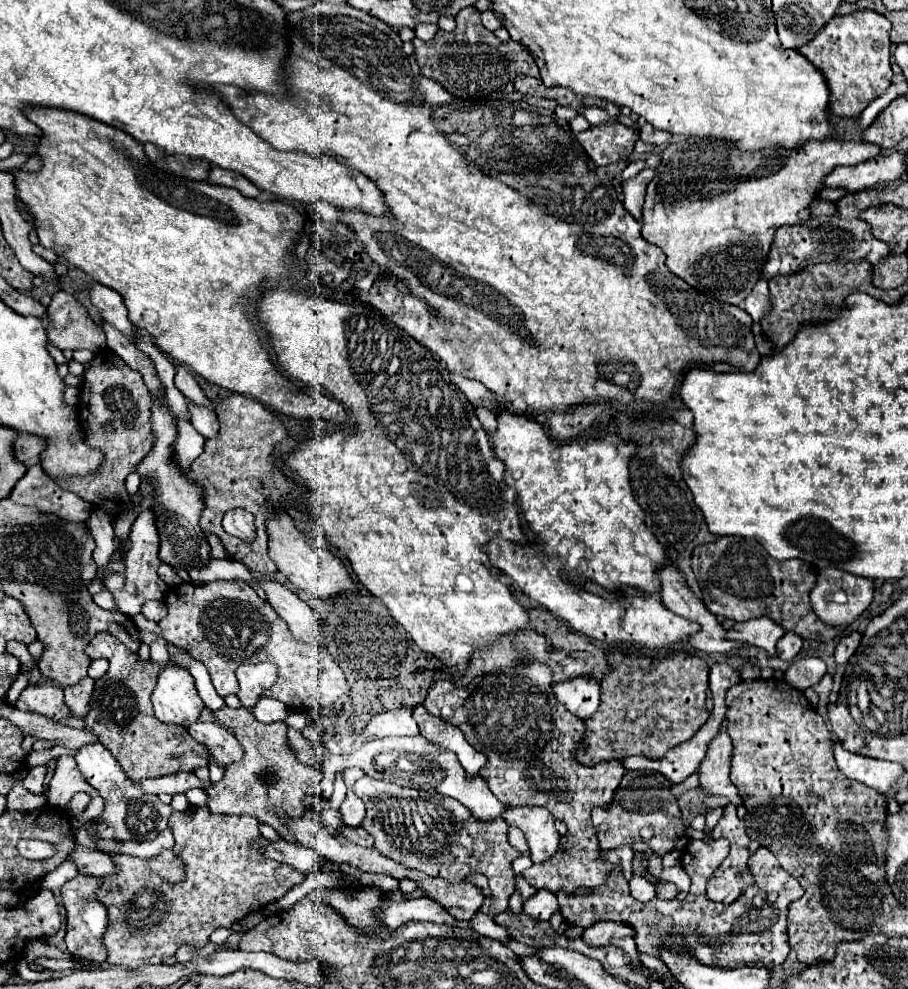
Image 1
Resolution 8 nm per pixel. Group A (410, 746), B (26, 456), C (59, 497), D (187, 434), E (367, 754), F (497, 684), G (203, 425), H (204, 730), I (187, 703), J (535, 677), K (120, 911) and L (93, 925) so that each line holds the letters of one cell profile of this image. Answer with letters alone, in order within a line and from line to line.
A E
B
C
D
F J
G
H
I
K
L

